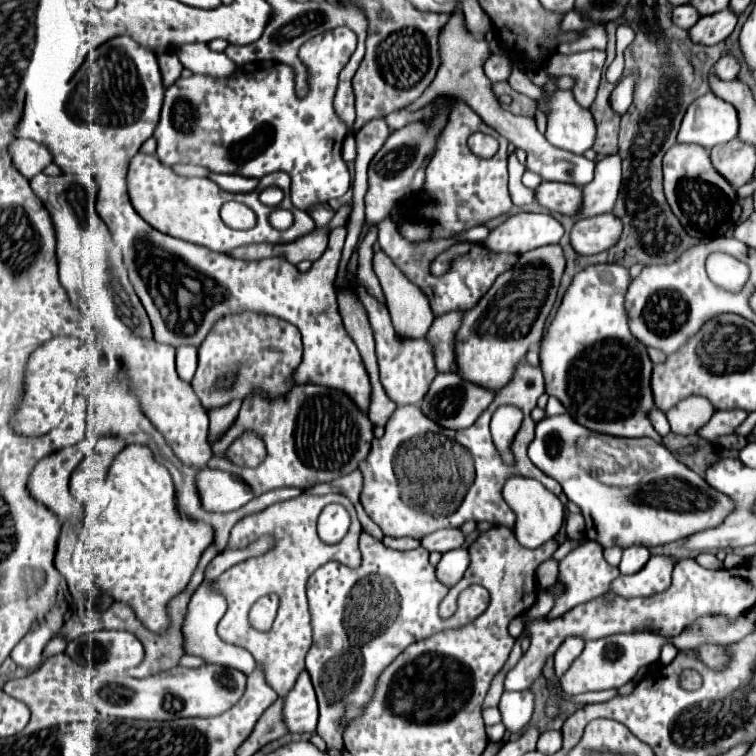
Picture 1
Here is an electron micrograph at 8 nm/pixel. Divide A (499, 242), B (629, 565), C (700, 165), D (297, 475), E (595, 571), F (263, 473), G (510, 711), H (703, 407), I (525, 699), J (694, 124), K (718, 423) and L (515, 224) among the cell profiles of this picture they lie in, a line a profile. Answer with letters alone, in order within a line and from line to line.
A L
B
C
D F
E
G I
H
J
K

